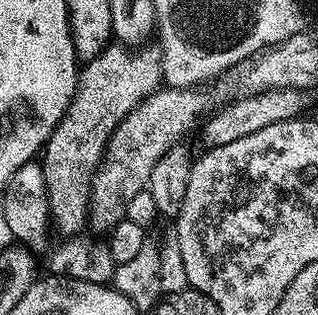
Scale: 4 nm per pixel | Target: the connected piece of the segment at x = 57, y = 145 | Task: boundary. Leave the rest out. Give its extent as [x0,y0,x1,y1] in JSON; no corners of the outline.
[41,43,163,238]

